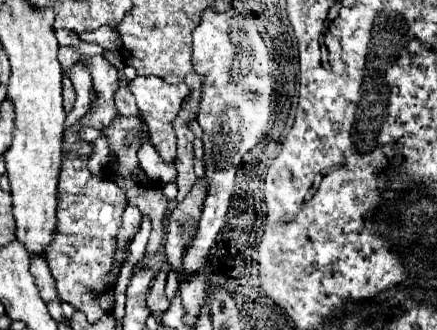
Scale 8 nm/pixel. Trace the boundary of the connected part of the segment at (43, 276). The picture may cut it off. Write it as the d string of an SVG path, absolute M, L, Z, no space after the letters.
M44 253L42 255L30 255L30 271L36 279L36 285L40 289L40 297L44 301L50 301L50 299L56 299L56 287L54 287L54 279L52 279L52 271L46 263L46 257Z

